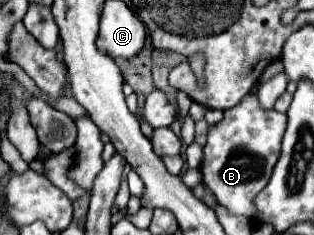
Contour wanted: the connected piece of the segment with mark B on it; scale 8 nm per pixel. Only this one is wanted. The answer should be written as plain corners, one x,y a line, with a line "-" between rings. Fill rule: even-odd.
247,93
243,97
243,101
239,101
239,105
225,111
223,121
217,123
213,129
209,129
209,139
207,139
207,145
203,147
203,161
201,161
203,185
211,189
217,203
227,205
227,209
231,209
231,213
235,213
235,215
245,215
245,217
255,219
257,209
255,209
253,201
255,201
257,193
271,179
273,167
281,153
281,139
283,139
285,127
287,127
287,115
279,113
275,109
263,109
259,105
259,99
255,93

